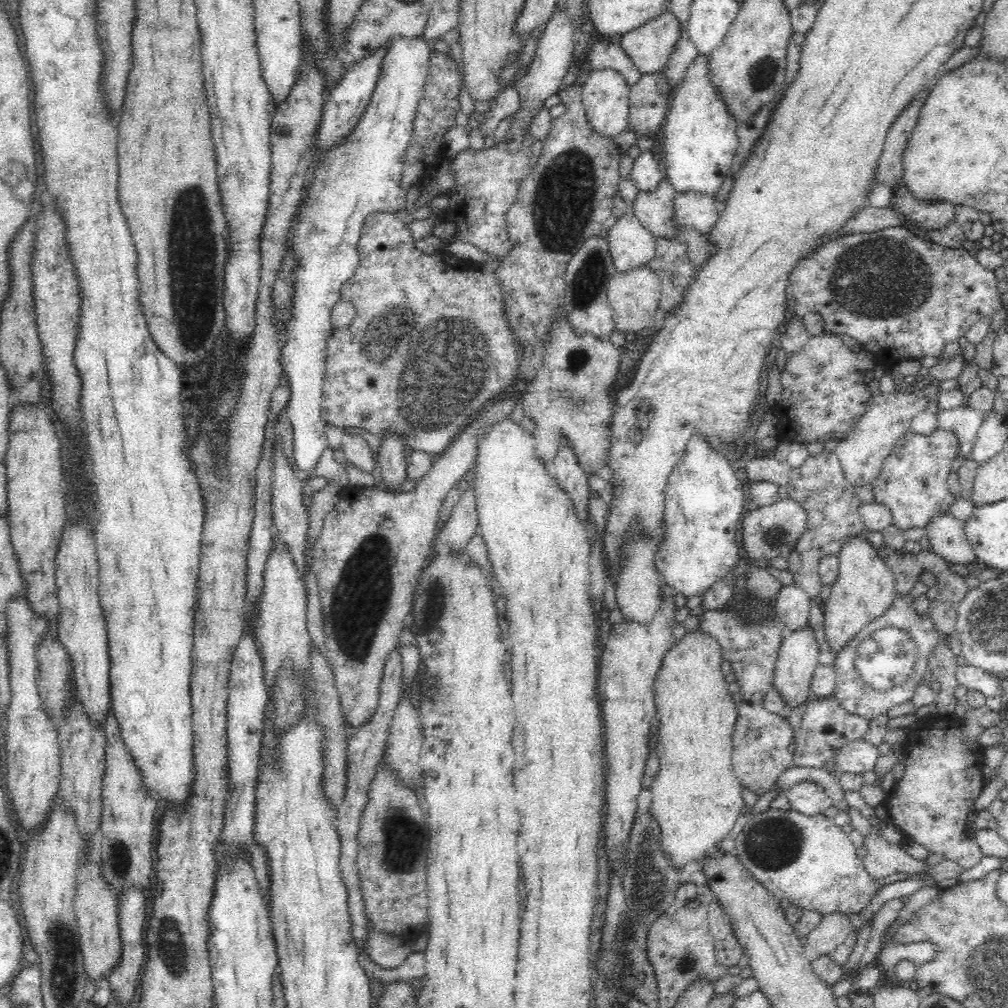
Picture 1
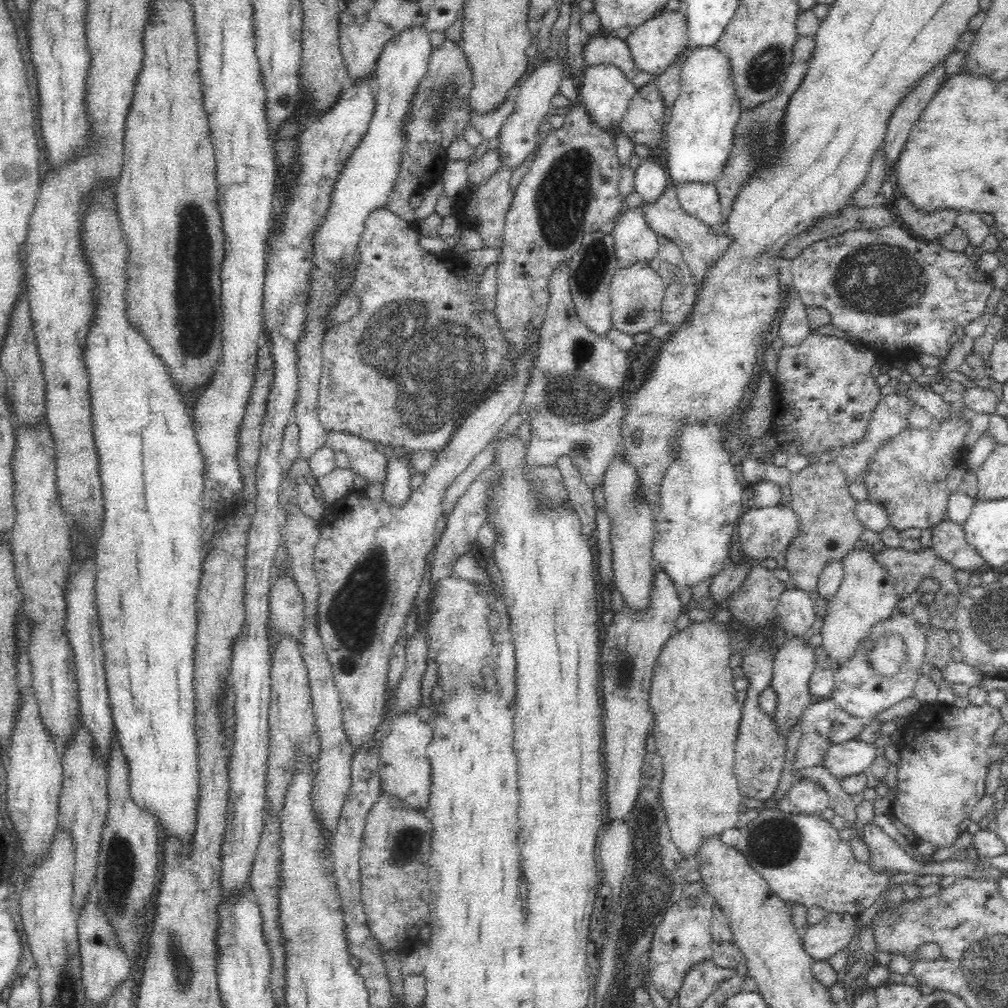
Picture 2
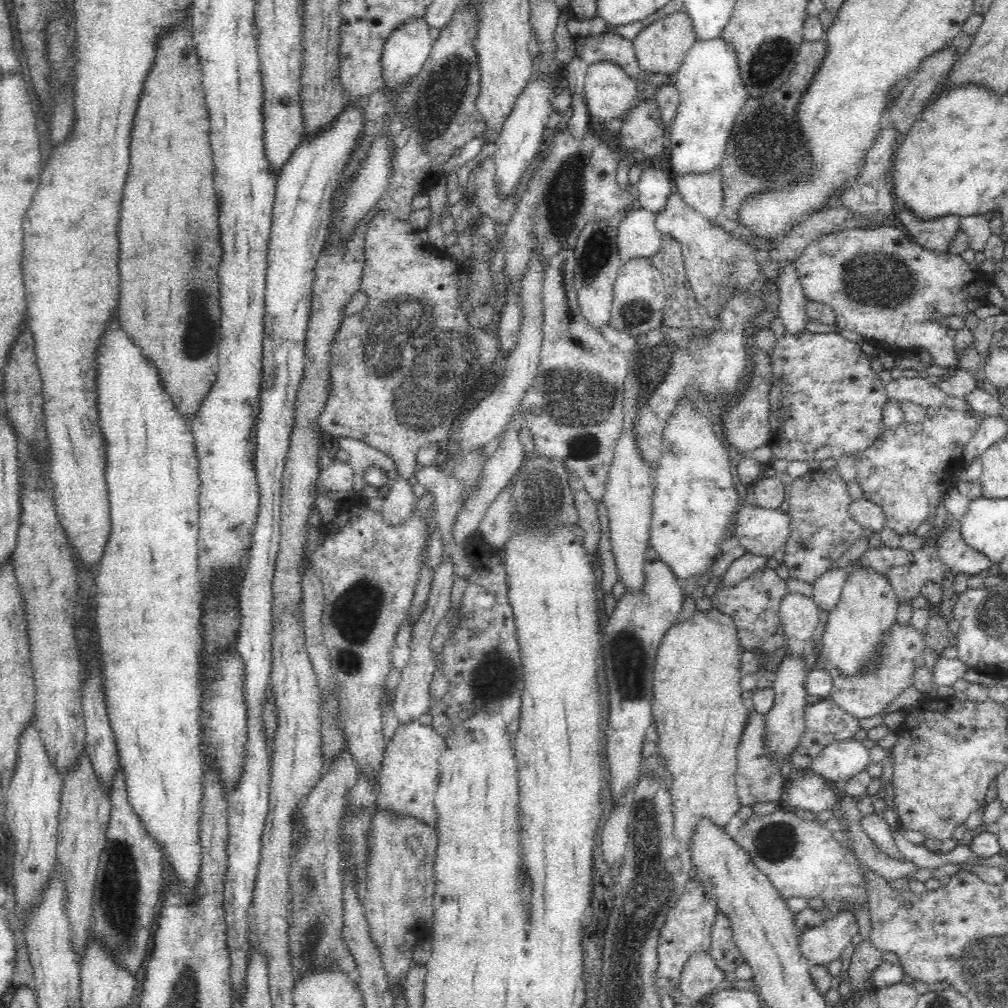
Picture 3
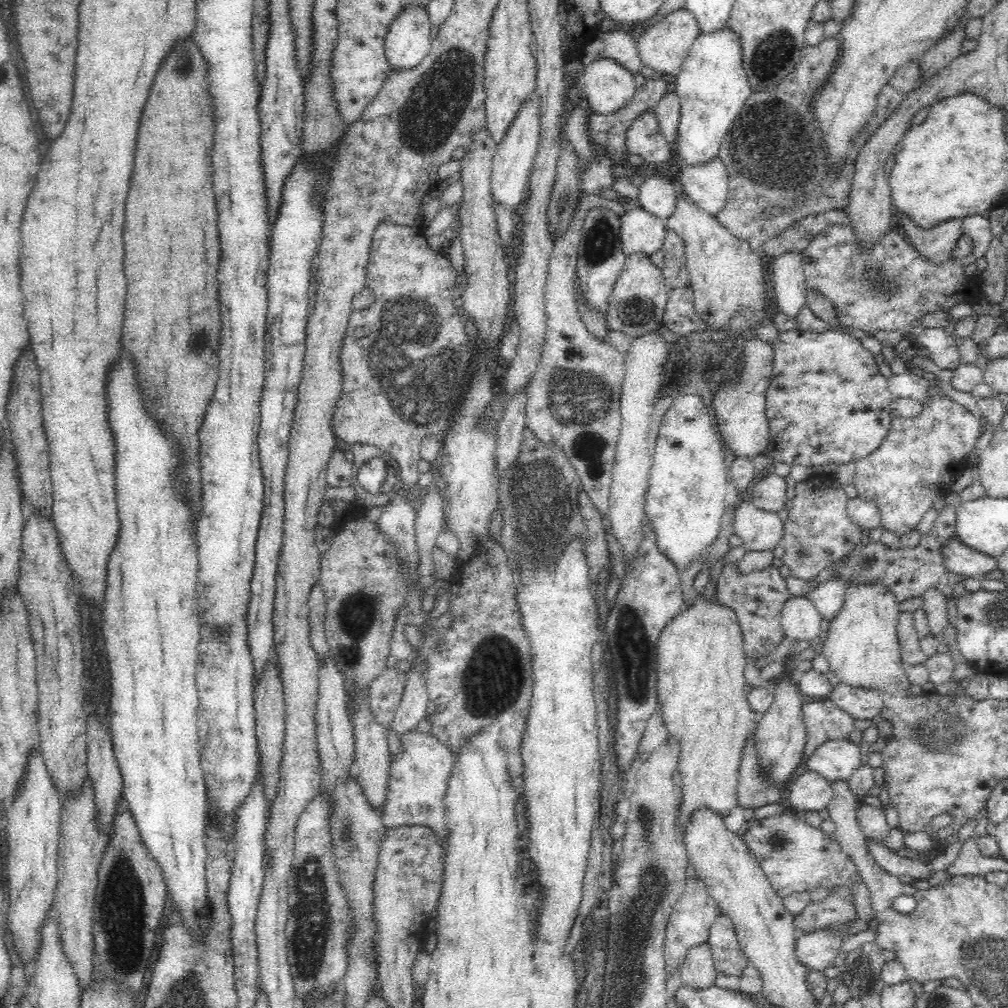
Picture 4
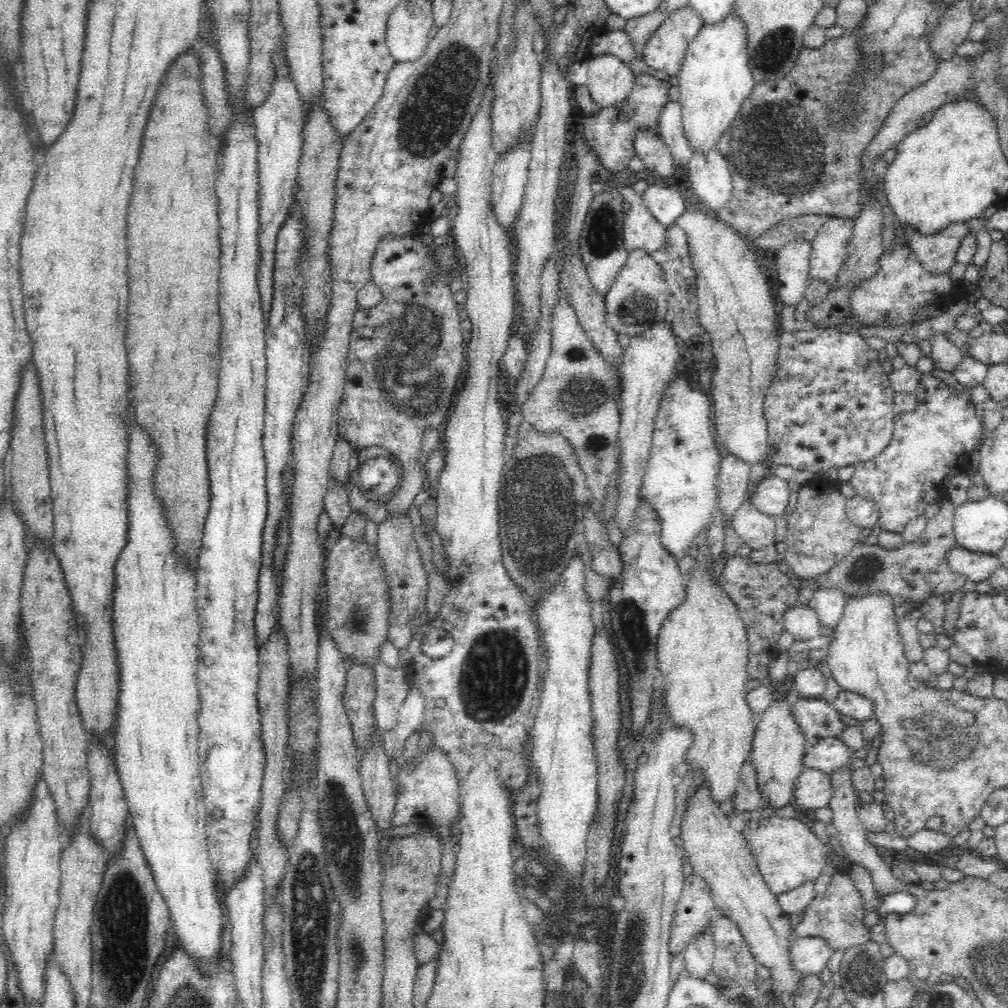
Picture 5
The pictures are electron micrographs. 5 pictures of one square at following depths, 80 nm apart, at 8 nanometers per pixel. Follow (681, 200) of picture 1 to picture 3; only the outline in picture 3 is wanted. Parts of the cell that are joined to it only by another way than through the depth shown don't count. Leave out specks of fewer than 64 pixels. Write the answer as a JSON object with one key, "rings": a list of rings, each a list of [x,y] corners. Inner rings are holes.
{"rings":[[[722,171],[683,174],[674,177],[677,192],[687,205],[698,211],[709,222],[715,222],[723,206]]]}

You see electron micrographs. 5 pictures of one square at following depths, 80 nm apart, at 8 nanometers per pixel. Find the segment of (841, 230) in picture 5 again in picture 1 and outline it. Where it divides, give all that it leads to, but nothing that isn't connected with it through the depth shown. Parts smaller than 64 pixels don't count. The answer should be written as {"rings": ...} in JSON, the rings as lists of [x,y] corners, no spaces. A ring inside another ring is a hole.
{"rings":[[[889,227],[882,228],[872,233],[854,233],[844,236],[833,237],[824,241],[817,251],[802,259],[789,274],[789,290],[792,292],[801,311],[810,311],[820,315],[823,323],[823,332],[834,333],[835,335],[847,334],[858,340],[857,344],[863,351],[870,351],[874,356],[876,354],[888,354],[890,358],[905,358],[908,360],[920,360],[923,356],[940,357],[942,348],[951,342],[958,342],[958,339],[966,336],[971,326],[979,320],[986,318],[991,319],[992,315],[1007,306],[1000,298],[1000,291],[997,289],[998,277],[993,270],[982,267],[976,257],[970,255],[968,249],[964,249],[964,245],[959,249],[940,246],[925,238],[921,233],[917,233],[911,228]]]}

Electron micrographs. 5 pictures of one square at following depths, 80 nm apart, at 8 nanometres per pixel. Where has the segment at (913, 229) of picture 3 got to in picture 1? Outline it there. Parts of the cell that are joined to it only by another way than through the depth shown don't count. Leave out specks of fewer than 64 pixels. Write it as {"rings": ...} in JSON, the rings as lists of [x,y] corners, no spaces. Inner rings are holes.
{"rings":[[[904,184],[892,192],[890,206],[906,216],[912,227],[926,230],[943,230],[954,220],[954,203],[945,200],[918,200]]]}

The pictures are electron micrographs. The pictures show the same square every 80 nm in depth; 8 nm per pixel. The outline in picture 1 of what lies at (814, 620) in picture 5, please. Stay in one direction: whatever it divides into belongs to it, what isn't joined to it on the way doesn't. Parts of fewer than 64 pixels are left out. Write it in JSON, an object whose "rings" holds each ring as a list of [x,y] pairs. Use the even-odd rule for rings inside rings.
{"rings":[[[796,583],[782,585],[775,596],[775,616],[784,624],[787,631],[807,625],[808,608],[811,596]]]}

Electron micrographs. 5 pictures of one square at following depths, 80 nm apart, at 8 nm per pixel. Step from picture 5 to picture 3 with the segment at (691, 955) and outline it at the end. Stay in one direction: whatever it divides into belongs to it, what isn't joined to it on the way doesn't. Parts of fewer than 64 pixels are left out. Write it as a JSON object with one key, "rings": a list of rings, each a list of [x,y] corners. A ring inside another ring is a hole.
{"rings":[[[709,953],[693,954],[687,961],[678,987],[692,1004],[702,1002],[704,997],[714,993],[718,985],[730,976],[718,970]]]}

